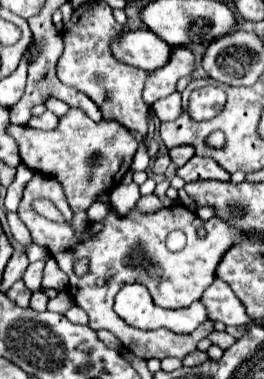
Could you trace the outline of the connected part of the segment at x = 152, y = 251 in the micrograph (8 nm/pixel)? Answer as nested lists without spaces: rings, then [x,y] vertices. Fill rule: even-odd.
[[[36,174],[24,190],[24,198],[20,202],[18,216],[26,224],[26,228],[30,230],[34,244],[48,248],[52,258],[58,262],[60,270],[68,274],[68,278],[70,278],[68,292],[70,292],[72,300],[88,314],[88,326],[92,330],[112,332],[122,342],[122,346],[126,350],[130,350],[132,354],[144,358],[144,360],[150,360],[150,358],[162,360],[168,356],[182,360],[186,354],[194,352],[196,344],[214,332],[212,322],[200,324],[200,328],[196,328],[190,334],[176,334],[176,332],[166,330],[166,328],[142,332],[138,328],[128,326],[114,312],[114,296],[126,284],[144,284],[150,290],[154,304],[158,304],[162,308],[186,308],[194,300],[202,298],[202,292],[214,282],[216,264],[220,262],[222,254],[234,242],[240,242],[248,236],[242,234],[240,230],[228,226],[226,222],[222,222],[218,218],[212,218],[210,222],[202,222],[194,212],[190,212],[188,208],[184,208],[180,204],[174,204],[170,208],[162,208],[162,210],[152,212],[152,214],[146,214],[146,212],[140,212],[138,208],[132,208],[124,216],[118,216],[118,212],[114,208],[110,208],[102,222],[90,222],[78,236],[78,232],[72,228],[72,210],[68,208],[66,198],[60,190],[62,188],[60,188],[56,178]],[[36,198],[50,200],[62,212],[64,222],[52,222],[52,220],[40,216],[32,208],[32,202]],[[198,228],[206,230],[204,238],[198,236]],[[174,230],[182,230],[188,238],[186,248],[180,252],[170,252],[166,248],[166,236]],[[78,258],[90,260],[90,274],[86,274],[82,278],[78,278],[72,272],[72,266]]]

